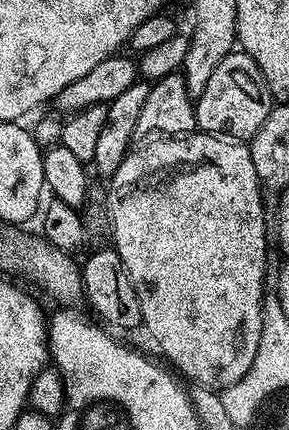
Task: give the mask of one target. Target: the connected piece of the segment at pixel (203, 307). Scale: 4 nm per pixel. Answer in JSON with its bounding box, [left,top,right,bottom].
[107,133,271,393]

